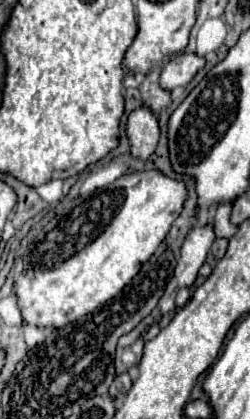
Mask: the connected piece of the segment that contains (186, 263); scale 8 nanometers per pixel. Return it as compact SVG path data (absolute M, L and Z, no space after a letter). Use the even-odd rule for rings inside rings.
M206 224L206 226L194 226L186 238L184 238L184 246L182 246L182 254L178 258L178 266L174 270L172 280L166 286L164 296L158 302L158 310L160 314L166 314L170 310L174 310L174 300L176 300L176 292L182 286L192 286L200 266L206 260L206 254L214 242L214 226Z

